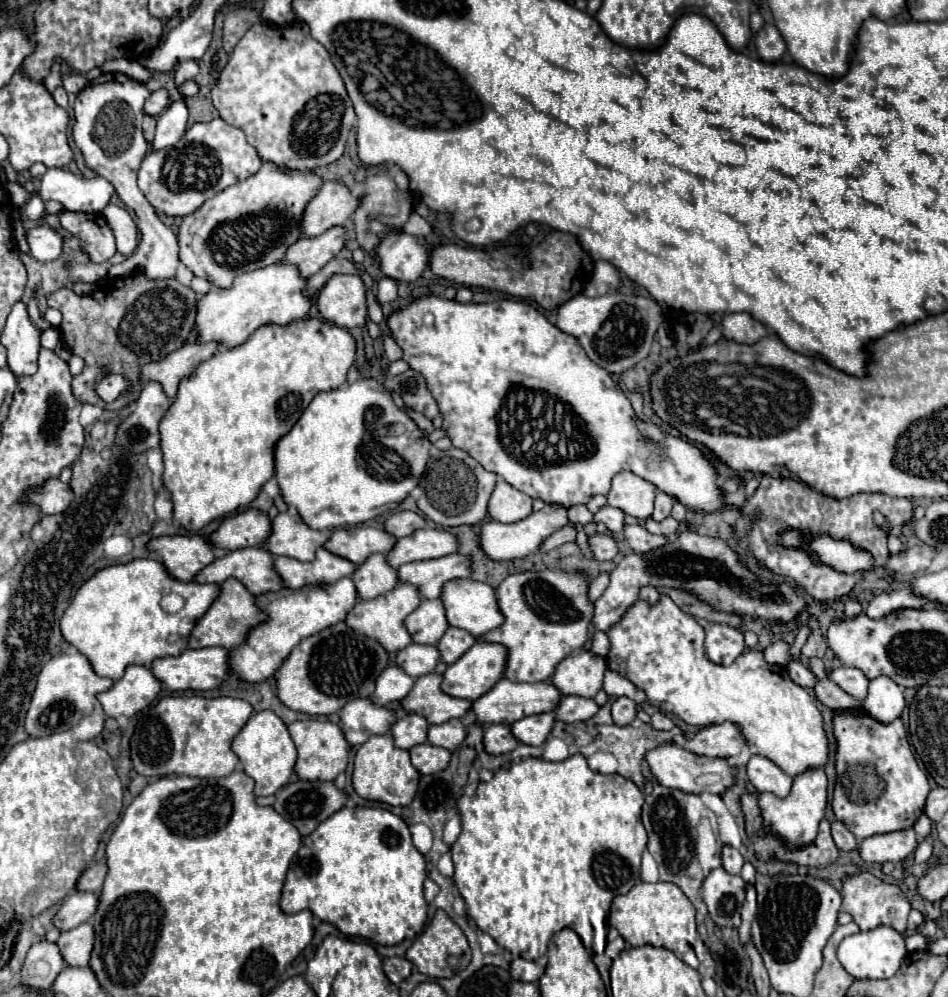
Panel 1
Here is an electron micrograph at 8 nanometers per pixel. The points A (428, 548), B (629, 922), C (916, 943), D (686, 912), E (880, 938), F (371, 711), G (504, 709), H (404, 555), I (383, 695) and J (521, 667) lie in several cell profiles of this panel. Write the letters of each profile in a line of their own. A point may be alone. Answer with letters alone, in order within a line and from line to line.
A H
B D
C
E
F
G
I
J

